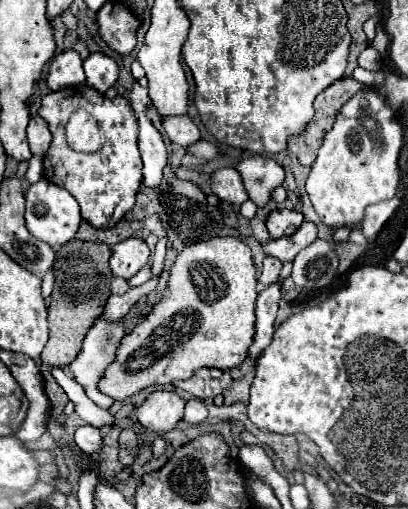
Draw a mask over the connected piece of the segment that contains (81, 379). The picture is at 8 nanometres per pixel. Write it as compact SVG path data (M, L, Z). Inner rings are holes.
M85 338L79 354L71 364L67 364L67 372L73 380L85 390L85 394L101 408L111 408L111 398L97 390L97 382L103 378L103 372L109 364L115 362L117 348L89 348L89 340Z

